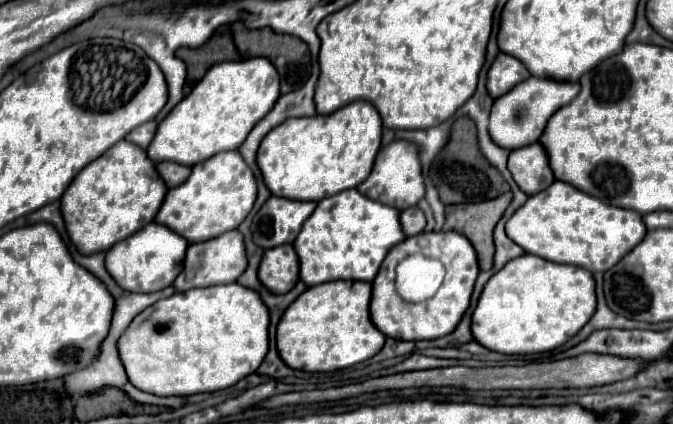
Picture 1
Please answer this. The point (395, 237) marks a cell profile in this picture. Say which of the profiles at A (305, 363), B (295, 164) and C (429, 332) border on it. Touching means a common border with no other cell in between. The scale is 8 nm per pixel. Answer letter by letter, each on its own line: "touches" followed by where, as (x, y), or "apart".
A: touches (340, 279)
B: touches (335, 193)
C: touches (386, 256)

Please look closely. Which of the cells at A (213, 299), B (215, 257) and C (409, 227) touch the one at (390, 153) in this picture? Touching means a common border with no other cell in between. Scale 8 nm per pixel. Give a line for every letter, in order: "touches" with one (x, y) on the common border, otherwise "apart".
A: apart
B: apart
C: touches (407, 208)

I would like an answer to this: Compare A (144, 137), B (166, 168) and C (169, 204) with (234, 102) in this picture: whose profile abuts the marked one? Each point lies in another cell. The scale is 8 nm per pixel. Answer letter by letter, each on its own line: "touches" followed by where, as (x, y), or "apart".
A: touches (153, 137)
B: touches (173, 161)
C: touches (213, 155)

